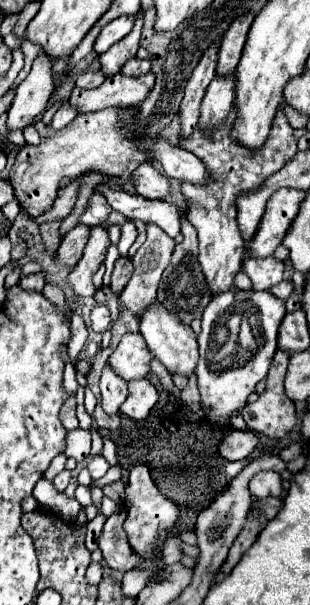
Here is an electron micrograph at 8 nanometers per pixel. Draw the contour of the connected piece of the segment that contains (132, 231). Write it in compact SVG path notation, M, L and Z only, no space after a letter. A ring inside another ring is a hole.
M126 220L124 224L120 224L120 240L118 240L118 244L116 244L116 246L118 246L118 252L120 252L120 256L126 256L128 248L134 244L136 236L138 236L138 230L136 230L134 222Z

